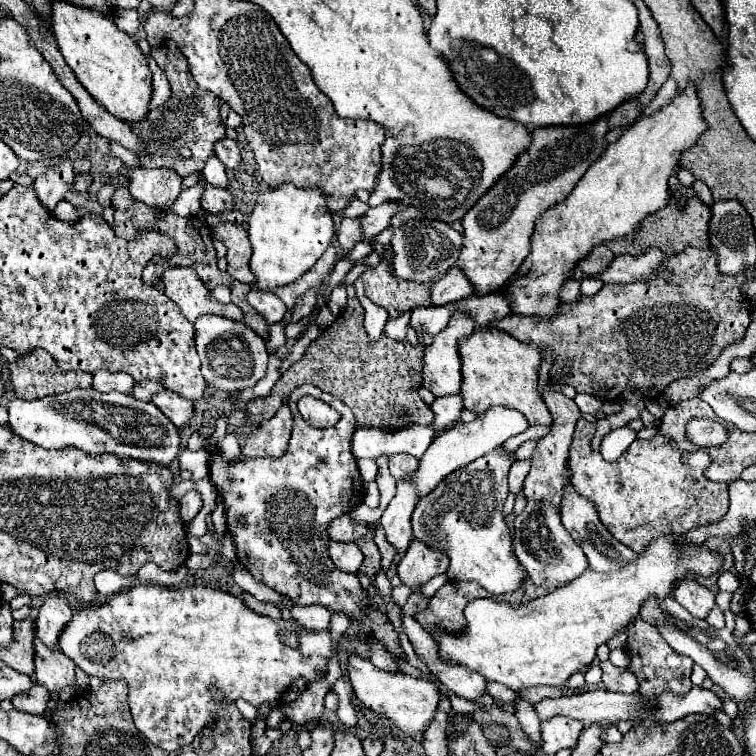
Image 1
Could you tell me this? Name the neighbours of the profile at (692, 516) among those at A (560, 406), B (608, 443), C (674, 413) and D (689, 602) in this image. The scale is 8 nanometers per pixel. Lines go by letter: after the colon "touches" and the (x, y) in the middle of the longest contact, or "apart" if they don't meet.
A: touches (572, 439)
B: touches (620, 455)
C: touches (674, 442)
D: apart

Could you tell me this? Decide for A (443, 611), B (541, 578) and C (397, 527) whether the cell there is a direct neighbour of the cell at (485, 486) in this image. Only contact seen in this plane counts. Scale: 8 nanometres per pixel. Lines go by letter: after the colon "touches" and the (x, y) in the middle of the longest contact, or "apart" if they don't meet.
A: touches (483, 588)
B: touches (517, 558)
C: touches (442, 481)

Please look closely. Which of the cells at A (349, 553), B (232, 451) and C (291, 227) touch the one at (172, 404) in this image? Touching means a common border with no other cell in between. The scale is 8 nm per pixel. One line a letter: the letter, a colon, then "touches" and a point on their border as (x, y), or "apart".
A: apart
B: apart
C: apart

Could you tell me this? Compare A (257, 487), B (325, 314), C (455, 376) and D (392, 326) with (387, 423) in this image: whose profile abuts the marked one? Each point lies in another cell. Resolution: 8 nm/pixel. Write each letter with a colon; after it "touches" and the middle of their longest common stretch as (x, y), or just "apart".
A: touches (331, 395)
B: touches (330, 325)
C: touches (422, 365)
D: touches (394, 338)

